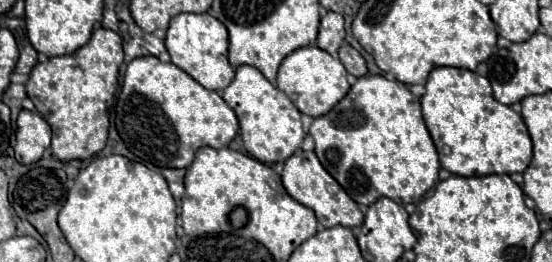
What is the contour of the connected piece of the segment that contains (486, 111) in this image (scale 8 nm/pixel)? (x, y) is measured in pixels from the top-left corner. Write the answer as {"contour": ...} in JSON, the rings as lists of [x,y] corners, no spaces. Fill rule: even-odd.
{"contour":[[[438,66],[430,72],[426,82],[426,92],[420,98],[420,102],[426,128],[440,154],[440,164],[448,172],[458,176],[484,176],[484,174],[514,174],[514,172],[524,172],[528,168],[533,156],[533,145],[526,124],[520,118],[520,130],[518,130],[520,114],[516,114],[510,106],[500,104],[492,96],[490,82],[484,76],[464,68]]]}

